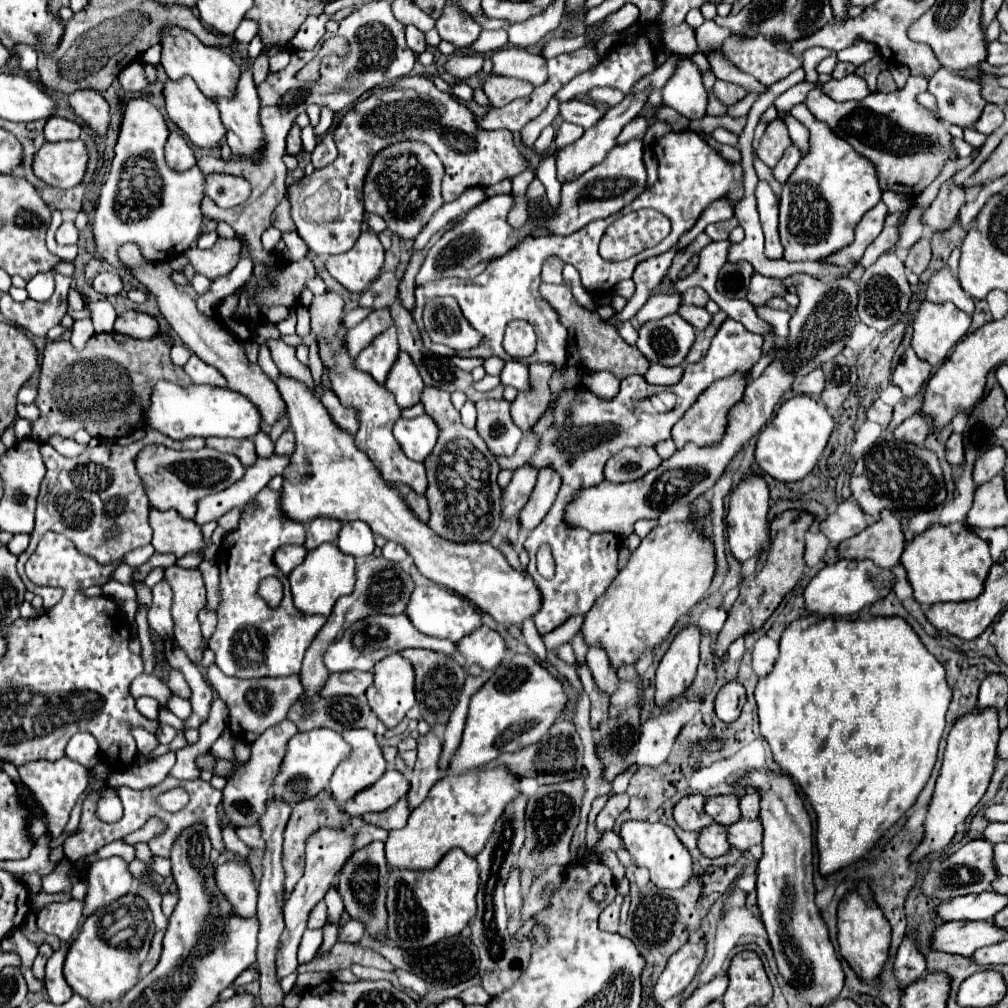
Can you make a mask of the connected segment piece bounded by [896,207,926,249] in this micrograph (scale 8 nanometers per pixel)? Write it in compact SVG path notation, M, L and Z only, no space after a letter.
M912 207L908 211L908 221L904 225L904 233L900 235L900 241L896 247L904 247L910 249L920 237L926 235L926 225L922 223L922 213L926 207Z

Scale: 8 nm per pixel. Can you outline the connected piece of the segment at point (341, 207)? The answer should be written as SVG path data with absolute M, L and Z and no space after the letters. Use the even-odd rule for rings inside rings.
M376 89L368 99L358 101L340 117L332 127L332 135L338 147L338 159L332 165L302 177L300 185L288 191L296 231L316 255L336 255L354 247L364 219L364 173L368 171L372 157L396 141L418 139L434 149L446 167L442 181L444 201L458 199L468 187L488 187L528 169L528 161L514 143L510 131L482 131L466 105L458 103L450 93L436 89L428 93L412 89ZM384 127L392 131L384 133Z

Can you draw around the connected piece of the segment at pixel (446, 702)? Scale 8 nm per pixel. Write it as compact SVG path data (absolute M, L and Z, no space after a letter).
M404 649L404 651L400 651L400 655L406 657L416 669L416 701L418 701L422 719L430 727L446 725L452 709L456 707L458 691L462 691L464 681L466 681L466 673L464 673L462 665L454 657L448 657L448 655L436 653L436 651L428 651L428 649Z

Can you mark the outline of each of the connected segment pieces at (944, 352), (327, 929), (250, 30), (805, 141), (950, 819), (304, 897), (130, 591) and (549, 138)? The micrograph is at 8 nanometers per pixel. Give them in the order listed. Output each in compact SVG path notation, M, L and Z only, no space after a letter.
M922 301L916 319L914 319L914 335L912 335L912 349L916 351L916 355L924 361L928 361L930 365L938 365L942 361L946 361L946 357L952 353L954 345L966 335L970 327L970 317L956 309L952 303L944 303L944 305L936 305L930 301Z
M328 921L324 925L324 941L322 941L320 949L318 949L318 955L326 955L332 949L332 945L336 943L336 937L338 937L338 927Z
M244 19L244 21L240 21L240 25L238 25L236 31L234 31L234 39L236 39L236 43L244 43L244 45L248 45L256 33L258 33L256 23Z
M786 113L784 123L786 123L788 131L790 131L792 143L796 143L796 147L798 147L800 153L802 153L802 157L808 155L808 151L810 151L810 133L808 133L808 129L806 129L800 121L796 121L790 113Z
M992 707L976 713L966 713L956 721L948 735L946 751L944 751L944 761L942 761L942 771L936 781L936 789L930 801L930 811L924 821L926 837L920 843L920 847L912 853L912 861L920 861L924 855L932 851L944 849L960 823L966 821L970 811L978 805L982 795L988 789L994 763L996 763L996 745L998 745L998 711Z
M348 827L344 831L336 831L336 829L318 829L306 845L306 873L304 877L298 881L298 885L294 887L294 891L288 895L286 905L284 905L284 919L286 919L286 929L282 933L280 939L280 953L278 953L278 973L280 979L284 979L288 973L296 971L298 961L296 961L296 949L300 945L300 939L306 931L306 923L308 923L308 915L310 911L316 907L316 903L320 903L326 895L326 891L332 885L332 879L336 875L336 871L344 865L344 861L350 857L352 851L352 833L354 829Z
M111 580L101 586L103 594L116 601L125 601L133 599L137 601L136 592L132 585L122 584L116 580Z
M552 125L544 128L540 134L540 137L533 145L533 149L537 149L538 153L546 152L549 149L550 144L553 142L555 131Z

